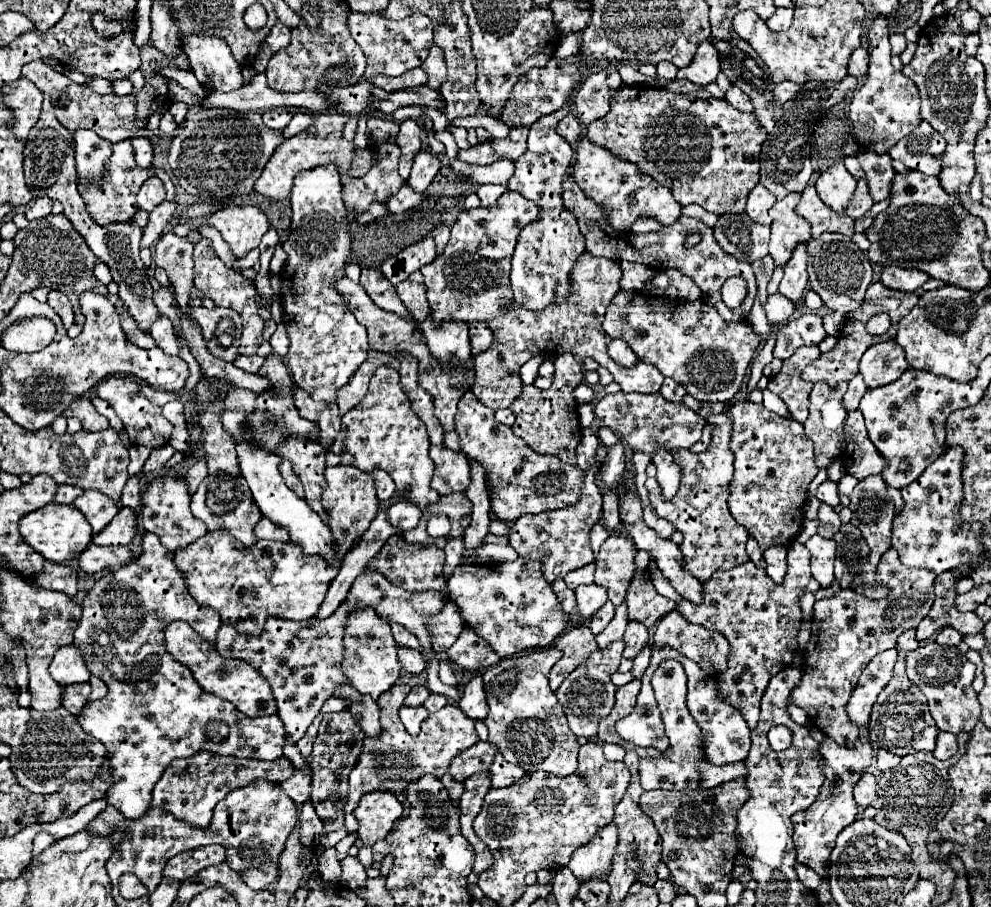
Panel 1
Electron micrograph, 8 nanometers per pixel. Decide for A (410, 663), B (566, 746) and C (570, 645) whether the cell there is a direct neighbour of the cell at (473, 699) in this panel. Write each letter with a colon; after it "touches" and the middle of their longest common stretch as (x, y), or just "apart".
A: apart
B: touches (485, 696)
C: apart

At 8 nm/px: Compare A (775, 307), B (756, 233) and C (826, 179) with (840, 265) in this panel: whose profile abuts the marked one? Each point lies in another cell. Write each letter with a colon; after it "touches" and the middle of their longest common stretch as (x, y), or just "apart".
A: apart
B: apart
C: apart

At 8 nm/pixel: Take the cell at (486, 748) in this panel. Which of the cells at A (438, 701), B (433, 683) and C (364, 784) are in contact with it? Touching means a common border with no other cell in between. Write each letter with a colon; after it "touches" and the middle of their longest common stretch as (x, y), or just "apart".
A: apart
B: apart
C: touches (461, 753)

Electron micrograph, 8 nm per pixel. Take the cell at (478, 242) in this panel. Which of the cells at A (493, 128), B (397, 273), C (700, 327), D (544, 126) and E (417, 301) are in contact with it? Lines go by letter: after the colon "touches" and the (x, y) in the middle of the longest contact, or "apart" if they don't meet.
A: apart
B: touches (429, 262)
C: touches (604, 316)
D: touches (514, 250)
E: touches (426, 297)

